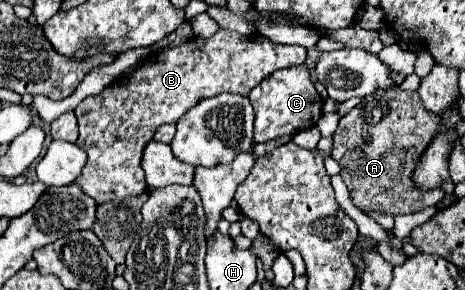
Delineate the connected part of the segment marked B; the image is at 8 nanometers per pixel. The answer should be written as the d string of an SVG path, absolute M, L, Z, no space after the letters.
M219 30L207 40L187 40L165 52L153 52L129 76L115 80L97 96L87 96L77 108L79 140L77 146L89 156L77 184L99 204L127 200L147 192L145 172L141 168L143 150L163 124L177 120L199 100L235 92L247 96L269 74L281 68L305 64L303 46L275 44L265 36L243 36L239 32Z

